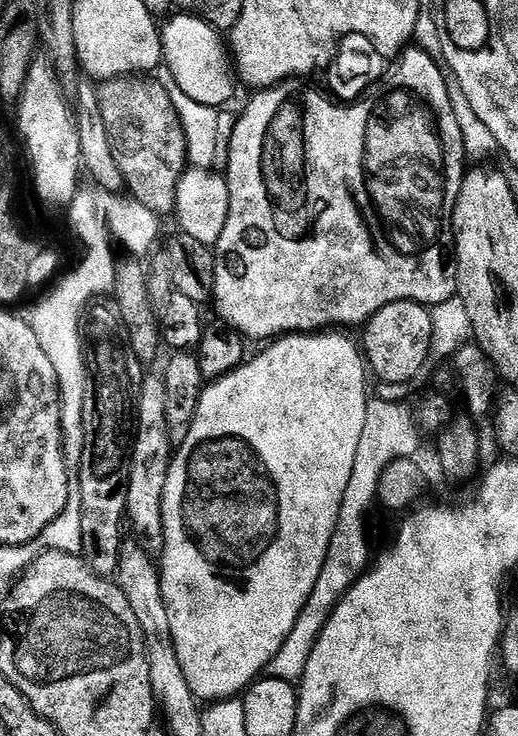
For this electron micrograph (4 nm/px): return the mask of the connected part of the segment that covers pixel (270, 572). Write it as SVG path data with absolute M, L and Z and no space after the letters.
M289 334L273 339L265 347L269 347L265 352L258 353L252 361L249 359L236 371L209 383L201 391L196 416L188 427L186 440L175 449L162 502L164 551L159 565L160 589L170 614L174 650L178 654L182 674L197 701L217 702L239 697L278 654L290 630L294 630L294 622L310 598L314 582L318 582L318 574L324 565L338 514L342 510L342 498L354 470L354 454L358 454L358 442L362 438L362 426L366 426L370 399L369 393L364 393L366 364L361 349L357 345L355 348L344 336L347 335Z

